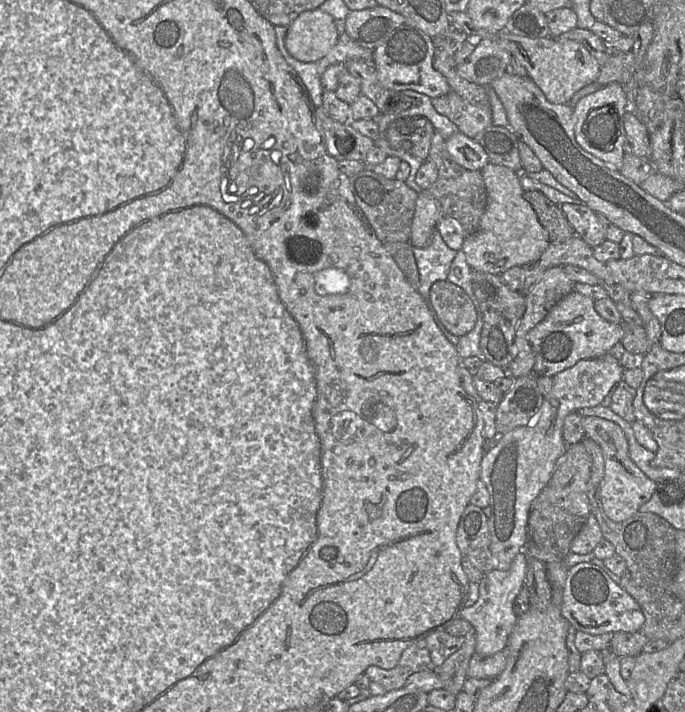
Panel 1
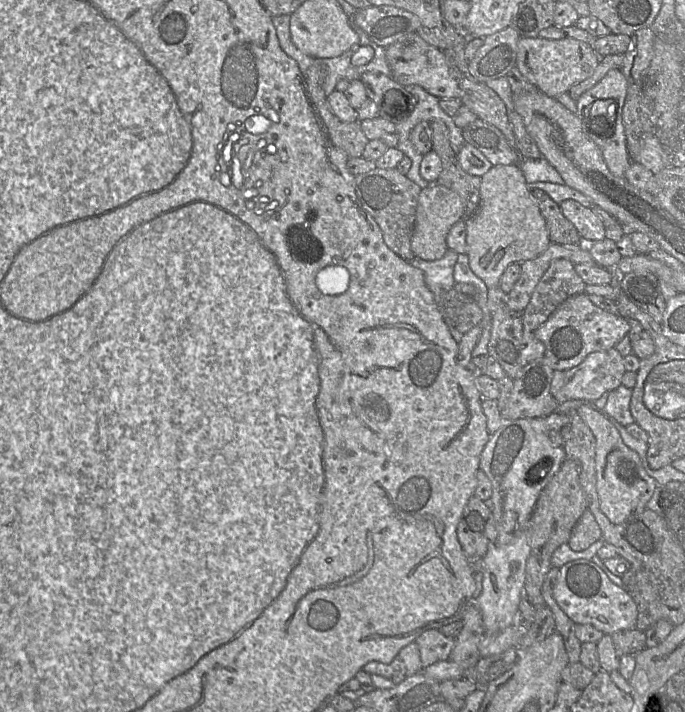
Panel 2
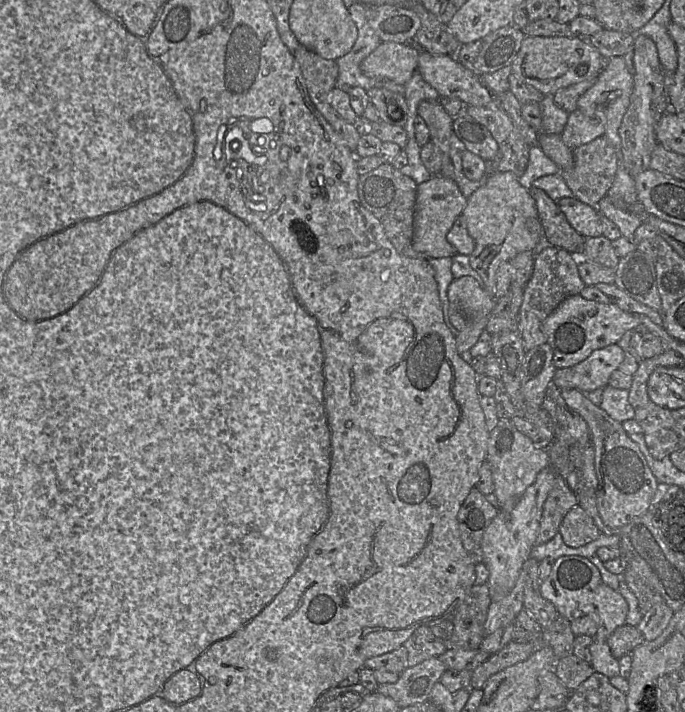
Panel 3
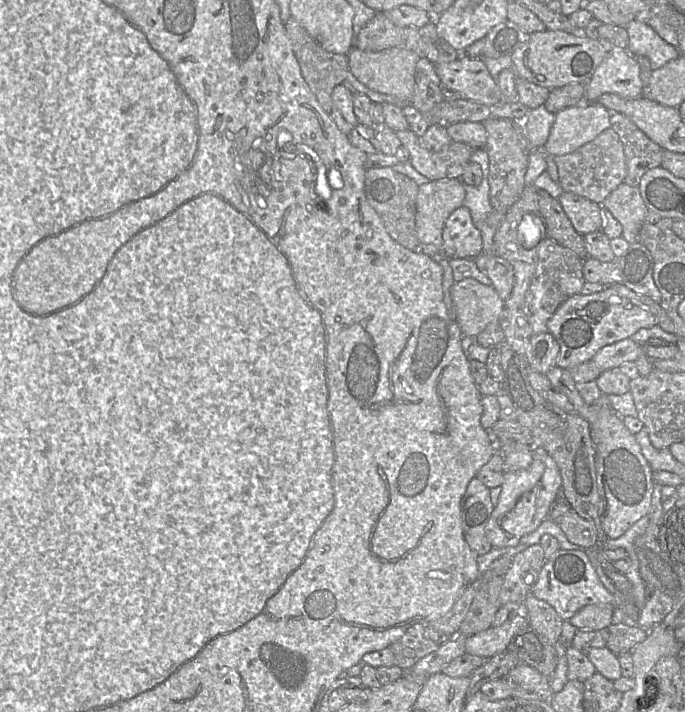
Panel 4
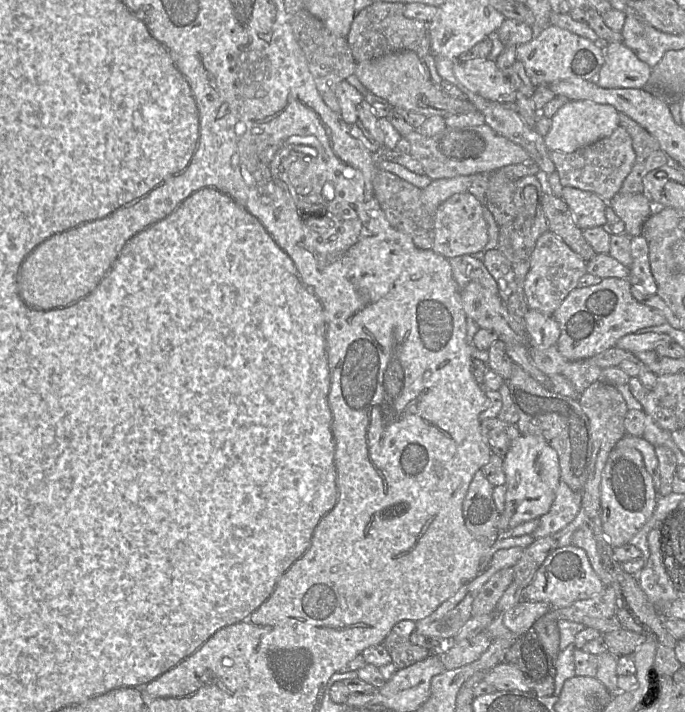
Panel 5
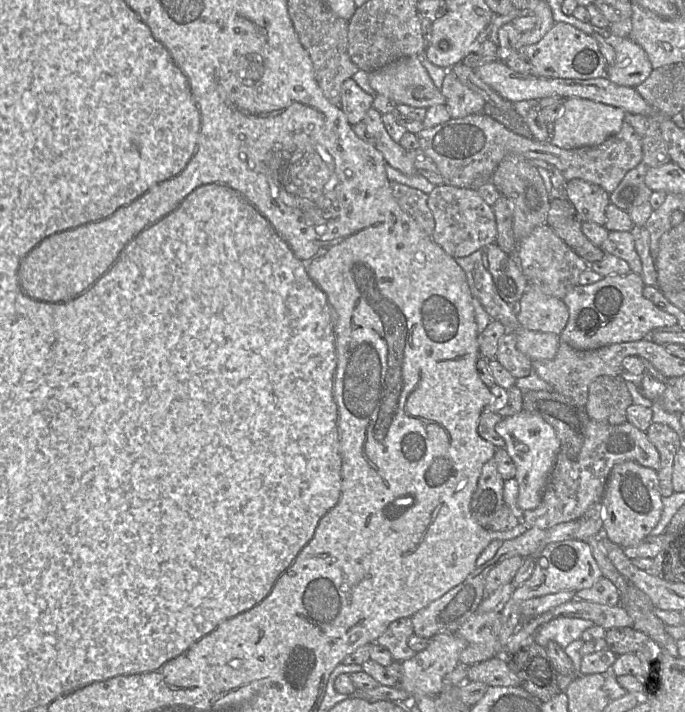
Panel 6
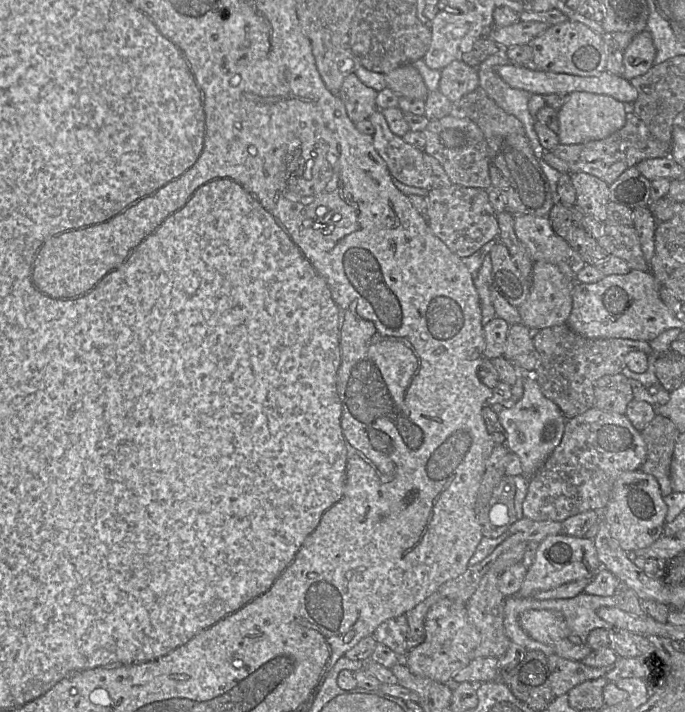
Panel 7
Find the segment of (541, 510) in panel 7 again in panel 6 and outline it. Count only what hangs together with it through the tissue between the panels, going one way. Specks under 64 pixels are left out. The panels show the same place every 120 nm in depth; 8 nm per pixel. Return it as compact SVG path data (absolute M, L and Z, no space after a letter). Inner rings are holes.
M590 419L583 447L576 460L570 460L561 451L544 488L539 506L523 512L527 530L533 527L543 530L573 520L578 520L596 502L602 501L612 468L625 461L634 461L656 472L660 468L660 456L645 432L628 421L610 425Z

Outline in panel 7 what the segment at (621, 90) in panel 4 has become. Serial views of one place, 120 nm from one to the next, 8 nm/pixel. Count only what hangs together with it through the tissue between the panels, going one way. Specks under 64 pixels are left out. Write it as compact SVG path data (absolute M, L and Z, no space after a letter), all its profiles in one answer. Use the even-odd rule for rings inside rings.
M644 30L634 34L623 51L622 77L628 81L644 75L653 65L656 50L651 34Z

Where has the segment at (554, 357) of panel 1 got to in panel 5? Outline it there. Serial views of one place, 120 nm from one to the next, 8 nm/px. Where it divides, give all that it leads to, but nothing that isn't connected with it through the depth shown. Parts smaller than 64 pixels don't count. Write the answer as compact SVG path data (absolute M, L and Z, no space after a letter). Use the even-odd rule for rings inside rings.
M611 277L602 279L599 284L584 288L577 287L571 291L552 315L561 331L557 342L559 353L568 361L588 359L615 347L617 341L626 335L637 333L646 327L667 323L666 318L659 311L638 302L633 297L631 289L632 284L628 279Z

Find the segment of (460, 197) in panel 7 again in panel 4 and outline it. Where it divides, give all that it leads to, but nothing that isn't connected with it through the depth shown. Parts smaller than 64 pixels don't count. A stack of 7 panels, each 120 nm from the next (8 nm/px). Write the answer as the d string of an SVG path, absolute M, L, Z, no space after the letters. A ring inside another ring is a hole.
M464 205L455 209L445 221L442 239L442 254L447 258L477 257L482 253L481 232Z

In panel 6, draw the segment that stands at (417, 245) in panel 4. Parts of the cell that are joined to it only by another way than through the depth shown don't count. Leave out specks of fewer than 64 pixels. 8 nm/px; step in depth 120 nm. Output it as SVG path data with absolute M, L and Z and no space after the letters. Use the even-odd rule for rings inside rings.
M390 182L390 187L400 208L410 215L427 235L431 236L435 222L427 204L428 194L397 182Z

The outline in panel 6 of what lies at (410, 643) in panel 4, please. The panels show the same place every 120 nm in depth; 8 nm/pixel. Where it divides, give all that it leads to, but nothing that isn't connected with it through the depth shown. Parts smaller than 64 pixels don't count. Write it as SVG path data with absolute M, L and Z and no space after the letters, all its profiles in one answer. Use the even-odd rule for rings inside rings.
M410 617L392 622L386 631L376 640L392 654L394 661L403 662L415 656L416 652L408 646L408 639L414 634Z

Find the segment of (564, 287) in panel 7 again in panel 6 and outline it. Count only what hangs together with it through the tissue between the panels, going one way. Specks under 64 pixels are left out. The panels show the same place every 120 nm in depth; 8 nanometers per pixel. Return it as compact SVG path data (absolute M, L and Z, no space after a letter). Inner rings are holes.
M528 282L528 288L517 305L517 319L524 329L560 335L569 311L562 299L548 296Z

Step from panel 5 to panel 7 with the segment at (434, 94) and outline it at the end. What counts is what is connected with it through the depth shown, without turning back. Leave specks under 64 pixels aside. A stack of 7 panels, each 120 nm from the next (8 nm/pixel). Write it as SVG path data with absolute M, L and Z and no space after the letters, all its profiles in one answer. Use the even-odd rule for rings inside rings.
M412 64L402 65L385 74L386 87L399 97L425 100L429 91L418 70Z

